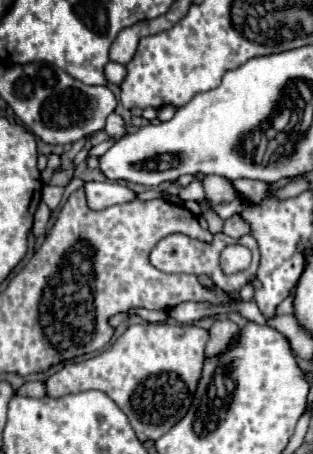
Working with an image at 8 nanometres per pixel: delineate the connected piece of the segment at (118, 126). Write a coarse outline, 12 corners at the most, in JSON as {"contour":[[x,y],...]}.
{"contour":[[112,112],[106,120],[104,132],[108,136],[126,134],[126,124]]}

